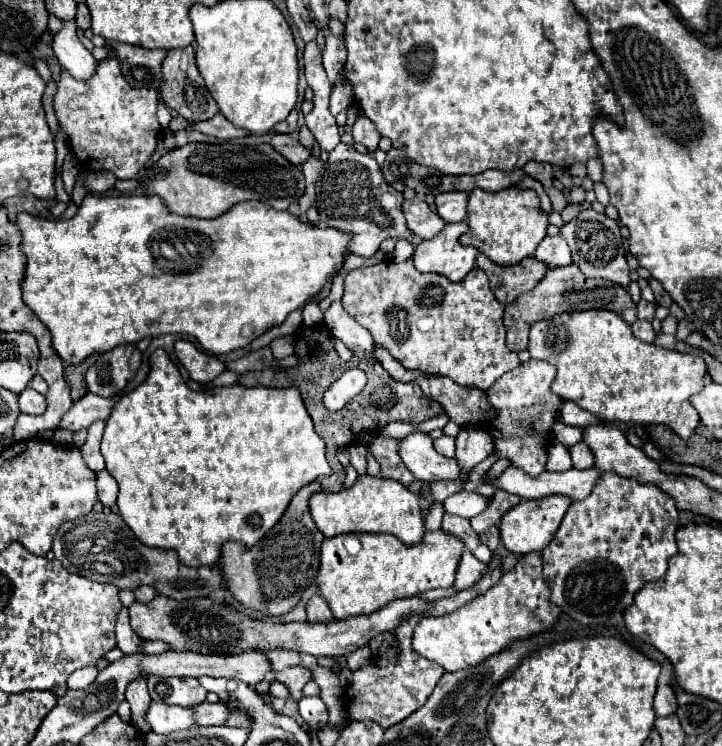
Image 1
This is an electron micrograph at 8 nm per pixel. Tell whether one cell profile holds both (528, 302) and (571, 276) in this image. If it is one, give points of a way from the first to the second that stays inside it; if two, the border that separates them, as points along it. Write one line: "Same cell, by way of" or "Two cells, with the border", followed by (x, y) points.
Same cell, by way of (549, 285)

